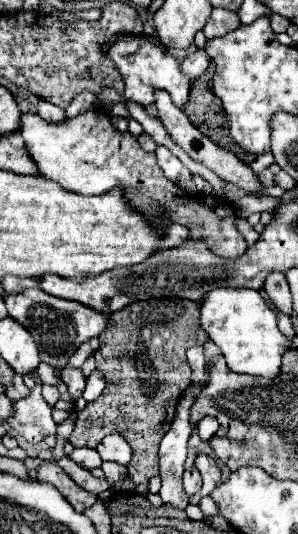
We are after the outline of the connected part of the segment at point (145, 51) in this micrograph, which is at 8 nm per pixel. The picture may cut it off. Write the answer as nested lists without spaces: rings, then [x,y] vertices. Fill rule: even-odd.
[[[119,36],[119,40],[109,48],[109,58],[117,64],[123,82],[125,82],[125,92],[123,92],[123,100],[141,104],[141,106],[149,106],[155,102],[153,92],[155,90],[167,90],[175,102],[175,106],[183,108],[185,102],[189,100],[189,88],[191,88],[191,80],[181,72],[179,62],[169,54],[165,48],[153,44],[149,38],[145,36]]]

